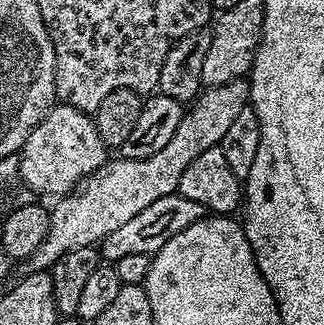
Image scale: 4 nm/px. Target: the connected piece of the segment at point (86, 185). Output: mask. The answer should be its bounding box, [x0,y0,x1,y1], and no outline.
[27,78,249,272]

